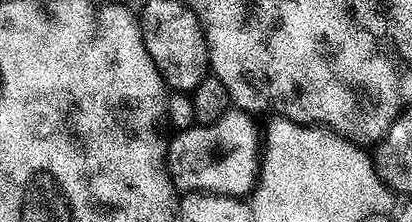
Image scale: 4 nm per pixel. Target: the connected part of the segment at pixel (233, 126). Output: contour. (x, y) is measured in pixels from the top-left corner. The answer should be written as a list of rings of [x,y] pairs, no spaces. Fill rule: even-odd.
[[[231,107],[212,123],[195,123],[190,129],[177,130],[166,147],[166,166],[175,190],[183,194],[219,193],[225,197],[245,198],[253,190],[258,175],[254,121],[251,114]]]

